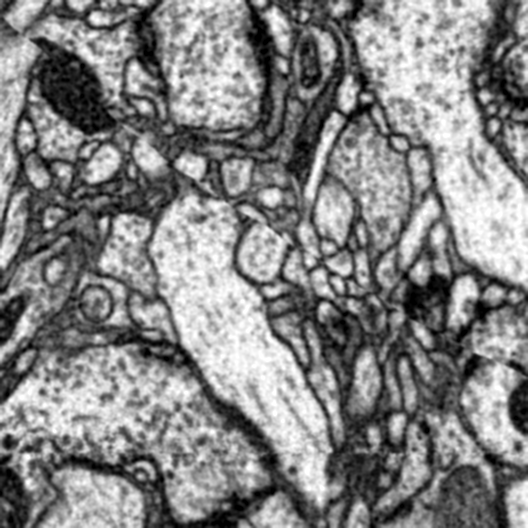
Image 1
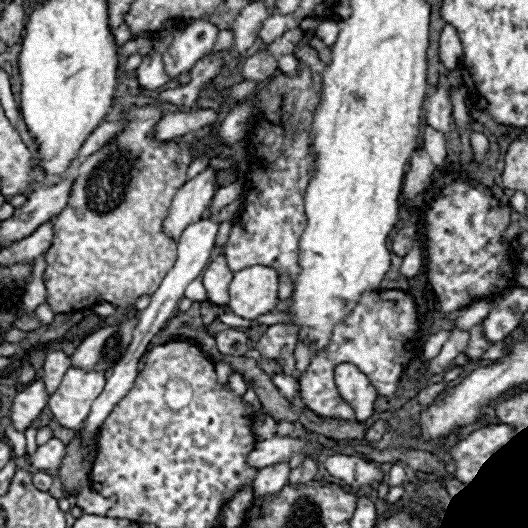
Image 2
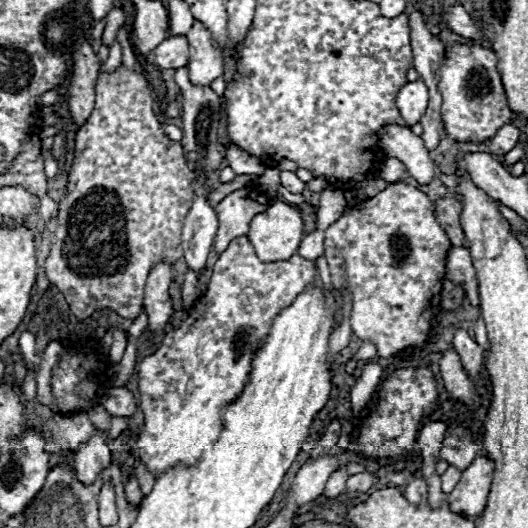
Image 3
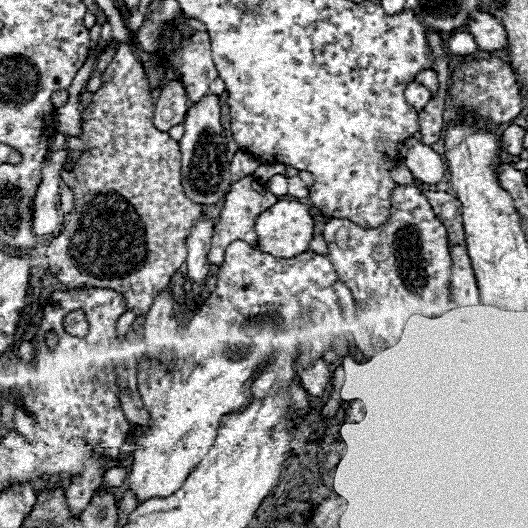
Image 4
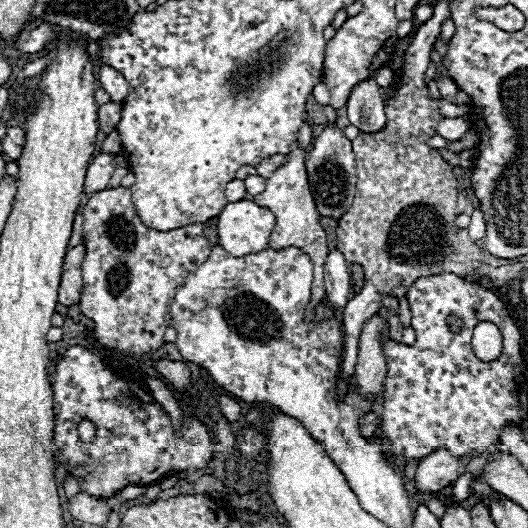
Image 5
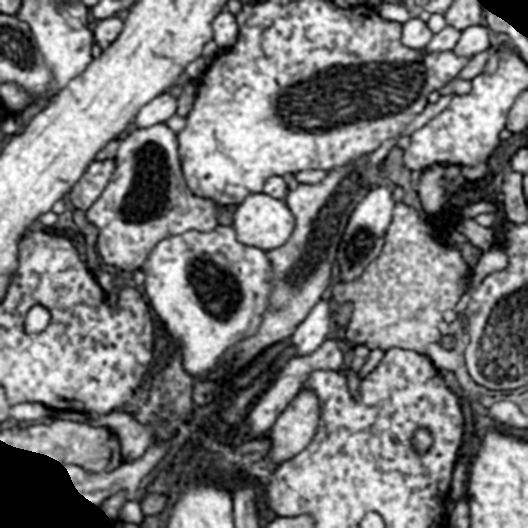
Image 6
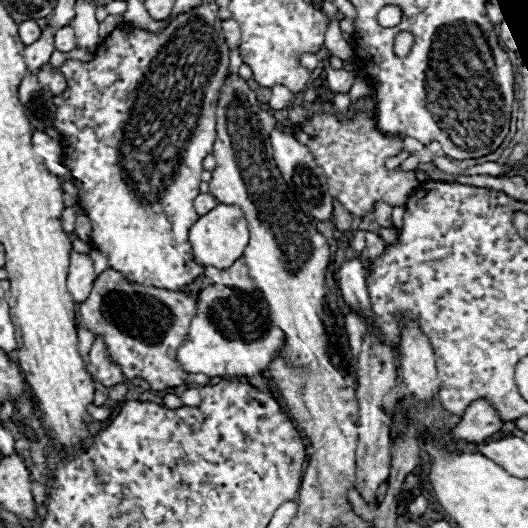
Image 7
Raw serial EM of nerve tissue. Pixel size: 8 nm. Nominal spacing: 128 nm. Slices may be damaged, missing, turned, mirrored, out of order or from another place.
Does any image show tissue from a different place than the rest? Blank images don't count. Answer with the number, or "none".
none

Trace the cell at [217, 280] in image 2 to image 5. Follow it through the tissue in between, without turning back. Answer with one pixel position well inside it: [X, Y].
[287, 194]

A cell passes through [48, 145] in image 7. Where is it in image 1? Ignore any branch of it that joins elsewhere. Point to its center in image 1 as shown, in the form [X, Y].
[223, 323]

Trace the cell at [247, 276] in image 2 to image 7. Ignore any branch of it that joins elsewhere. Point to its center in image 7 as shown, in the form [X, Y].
[219, 237]

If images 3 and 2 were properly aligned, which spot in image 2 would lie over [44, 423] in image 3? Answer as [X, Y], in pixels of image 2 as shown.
[206, 0]

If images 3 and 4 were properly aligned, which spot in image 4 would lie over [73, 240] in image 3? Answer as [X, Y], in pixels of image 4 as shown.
[78, 239]

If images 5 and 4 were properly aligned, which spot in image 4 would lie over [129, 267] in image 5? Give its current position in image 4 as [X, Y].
[403, 267]

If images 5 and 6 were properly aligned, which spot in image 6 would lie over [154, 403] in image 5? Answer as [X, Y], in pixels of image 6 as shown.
[99, 330]

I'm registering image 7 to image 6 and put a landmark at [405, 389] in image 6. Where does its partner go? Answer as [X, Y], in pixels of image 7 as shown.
[441, 220]

